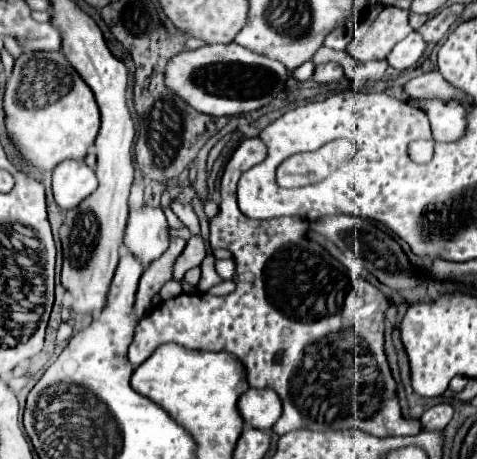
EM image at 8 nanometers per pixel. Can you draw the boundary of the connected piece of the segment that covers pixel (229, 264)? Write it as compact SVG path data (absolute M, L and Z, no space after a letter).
M233 259L215 261L215 271L219 273L221 279L233 279L233 275L235 275L235 261Z

